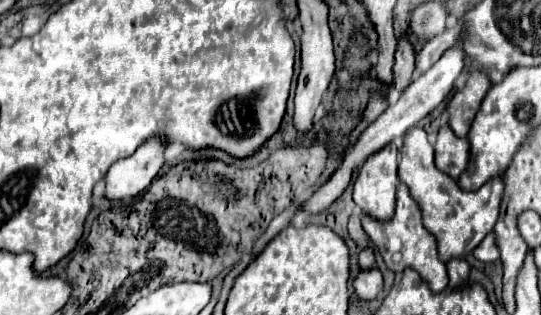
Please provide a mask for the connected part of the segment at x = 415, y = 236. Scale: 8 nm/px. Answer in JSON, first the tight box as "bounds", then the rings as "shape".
{"bounds":[360,182,448,292],"shape":[[[398,182],[396,190],[396,210],[390,222],[378,222],[376,218],[370,218],[366,214],[360,216],[364,232],[372,238],[372,242],[380,248],[382,258],[386,266],[394,272],[404,272],[404,268],[414,268],[418,274],[430,282],[430,288],[434,292],[442,292],[448,286],[448,274],[446,274],[446,264],[438,258],[438,246],[436,238],[424,228],[422,224],[422,212],[418,210],[418,204],[414,198],[410,198],[410,190]]]}

